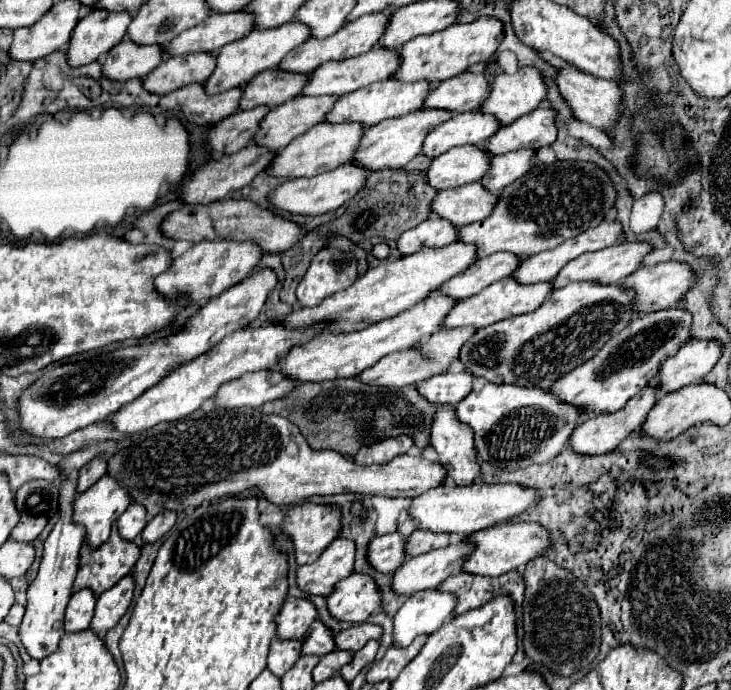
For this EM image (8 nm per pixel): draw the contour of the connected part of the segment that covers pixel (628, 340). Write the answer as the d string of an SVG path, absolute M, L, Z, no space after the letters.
M669 308L639 316L631 320L631 324L627 324L619 336L611 336L611 340L607 340L591 360L587 360L587 364L581 364L567 376L555 380L549 392L557 400L563 400L563 404L579 408L583 414L599 416L617 412L657 376L667 358L675 356L681 342L687 342L689 328L691 314L683 308Z

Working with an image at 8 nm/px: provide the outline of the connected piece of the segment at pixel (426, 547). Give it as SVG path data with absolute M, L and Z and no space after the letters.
M415 530L405 544L405 552L409 558L437 550L437 548L445 548L449 546L449 536L447 534L433 534L433 532L425 532L425 530Z

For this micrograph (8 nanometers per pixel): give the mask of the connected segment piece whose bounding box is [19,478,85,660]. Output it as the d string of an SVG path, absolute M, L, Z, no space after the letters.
M65 478L59 486L61 518L55 524L49 538L45 540L45 552L43 552L43 560L41 560L37 578L27 588L27 606L25 606L27 610L25 610L23 622L19 626L19 640L23 642L27 654L35 660L43 660L45 656L53 654L65 632L63 630L63 614L65 614L67 602L71 598L71 588L73 588L73 580L75 580L75 572L77 572L77 564L79 564L79 550L83 544L83 536L85 536L85 528L75 524L71 518L73 516L71 504L75 500L75 488L77 488L77 478Z

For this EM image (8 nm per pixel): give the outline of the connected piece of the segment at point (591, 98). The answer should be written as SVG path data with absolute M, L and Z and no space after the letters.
M575 66L559 68L553 82L557 84L561 98L567 102L567 106L571 108L571 112L577 120L591 124L601 132L611 132L611 128L617 122L617 114L619 114L619 106L621 106L621 90L617 88L615 82L591 76Z

